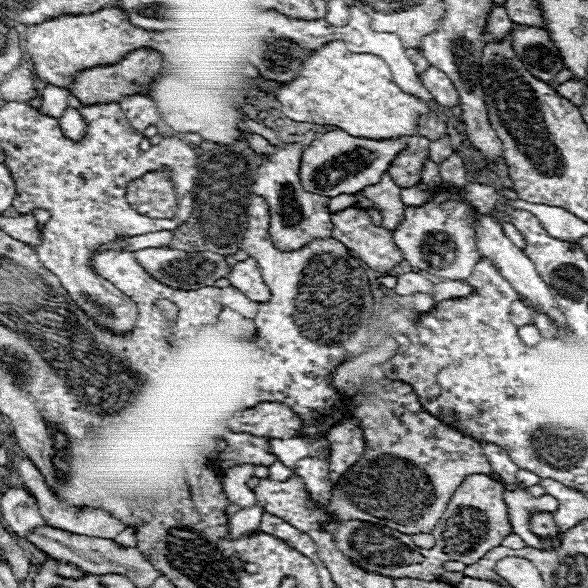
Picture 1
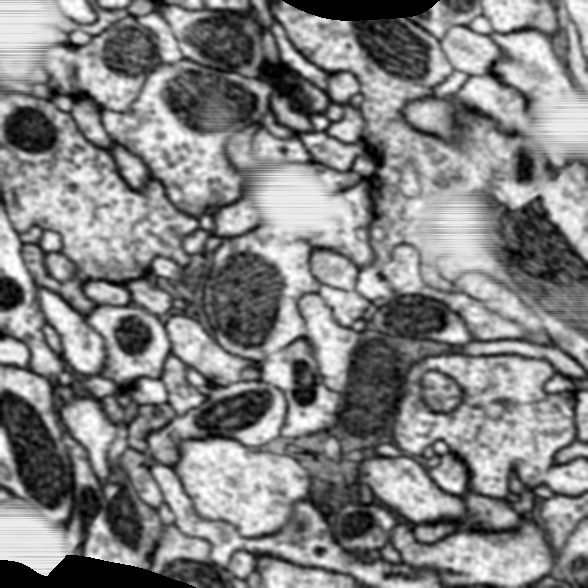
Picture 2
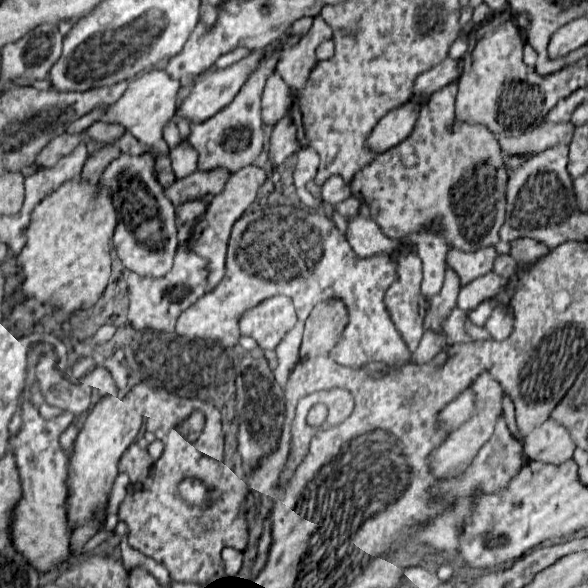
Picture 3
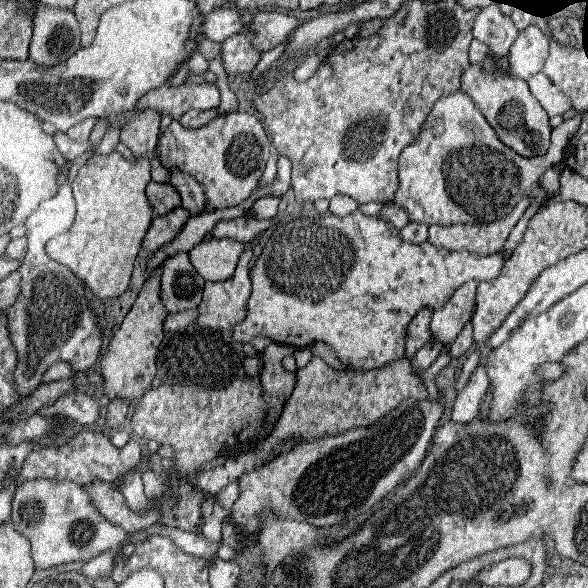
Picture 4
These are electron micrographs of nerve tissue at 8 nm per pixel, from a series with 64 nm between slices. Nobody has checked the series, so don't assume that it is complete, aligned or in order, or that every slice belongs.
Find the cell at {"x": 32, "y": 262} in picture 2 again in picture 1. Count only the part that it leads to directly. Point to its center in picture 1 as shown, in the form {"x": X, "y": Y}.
{"x": 545, "y": 329}

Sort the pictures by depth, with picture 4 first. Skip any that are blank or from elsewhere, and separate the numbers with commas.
4, 1, 2, 3

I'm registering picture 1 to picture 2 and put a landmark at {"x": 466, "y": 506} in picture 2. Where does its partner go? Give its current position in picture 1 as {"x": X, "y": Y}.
{"x": 117, "y": 86}

